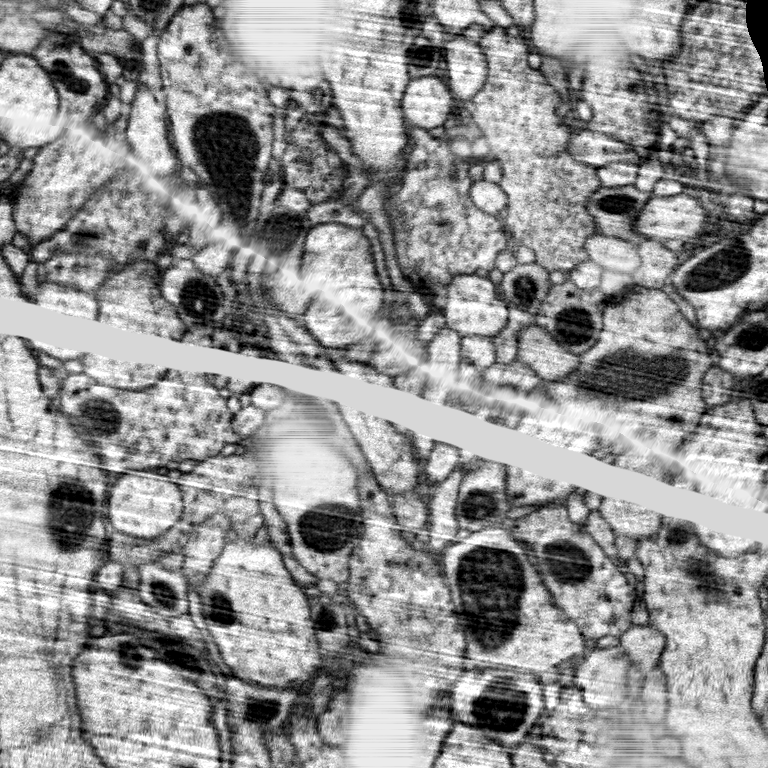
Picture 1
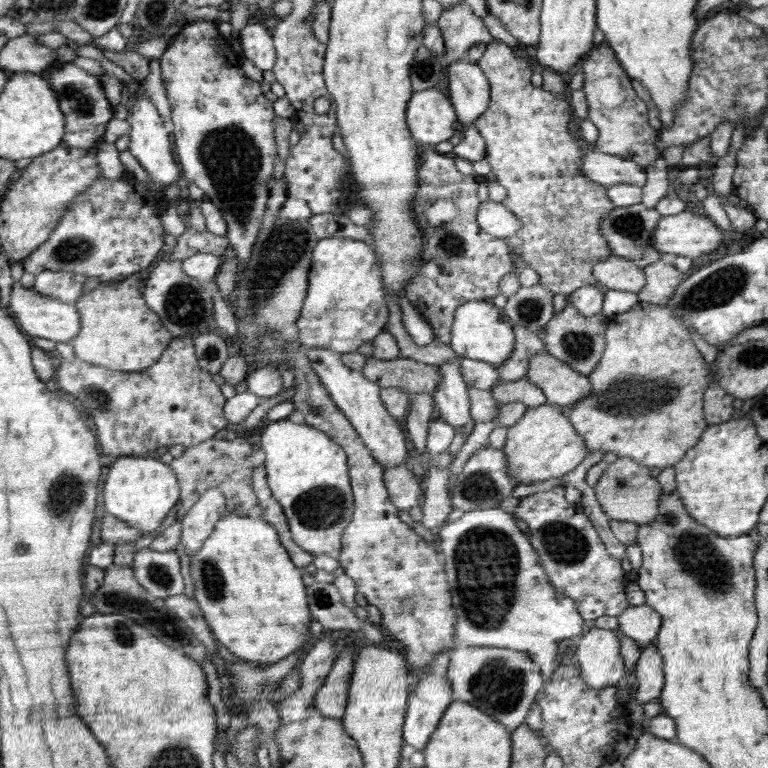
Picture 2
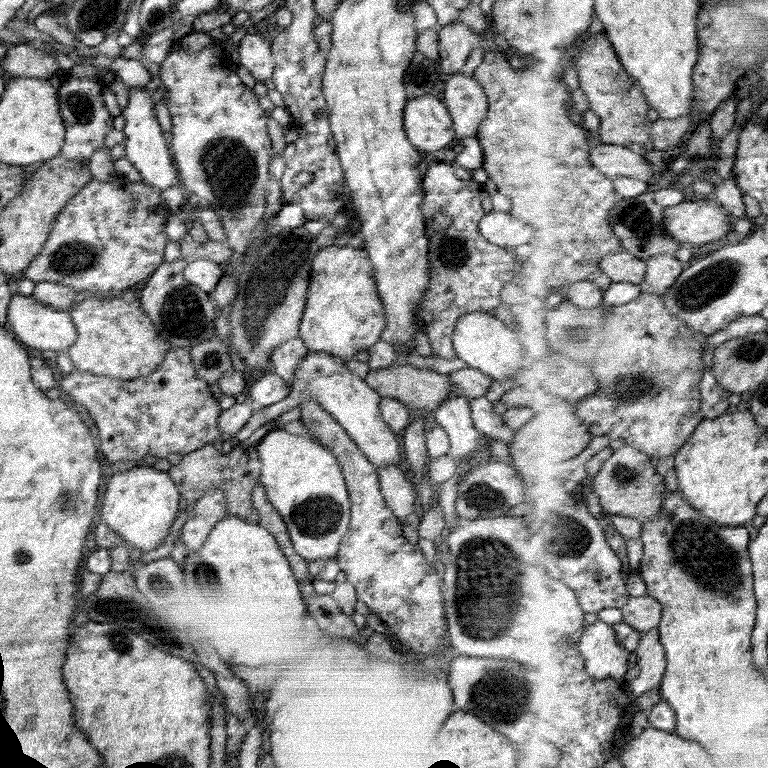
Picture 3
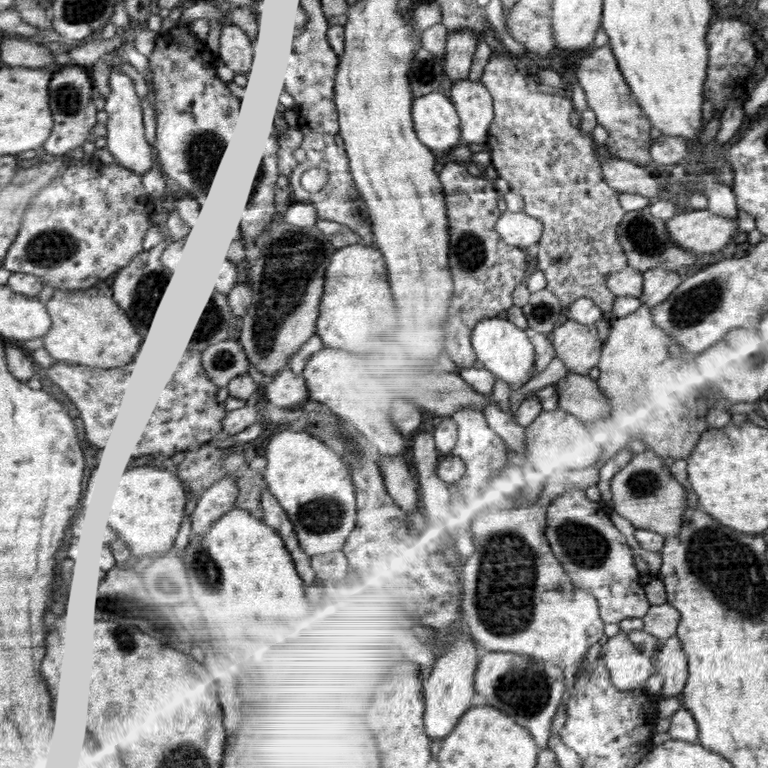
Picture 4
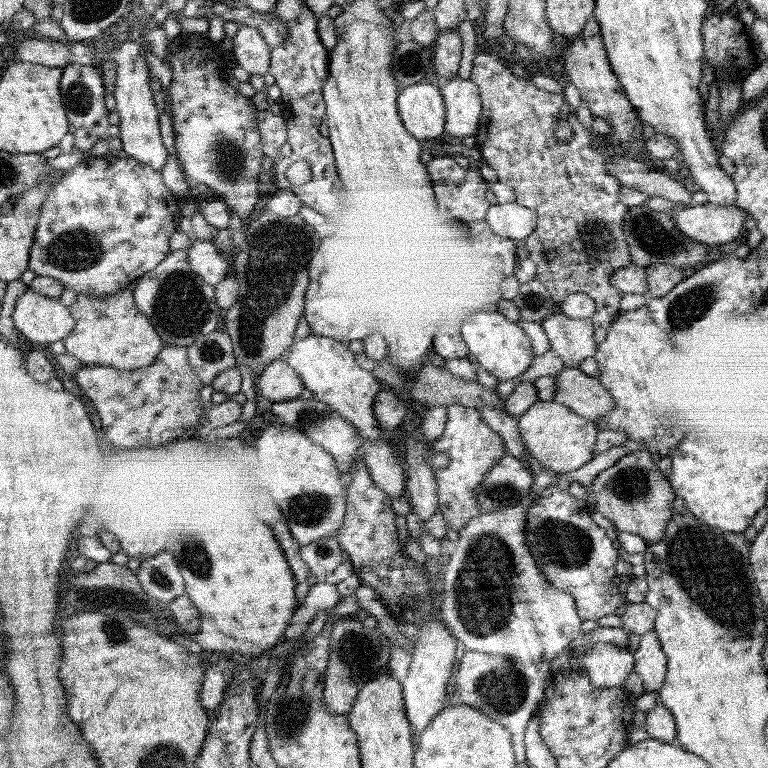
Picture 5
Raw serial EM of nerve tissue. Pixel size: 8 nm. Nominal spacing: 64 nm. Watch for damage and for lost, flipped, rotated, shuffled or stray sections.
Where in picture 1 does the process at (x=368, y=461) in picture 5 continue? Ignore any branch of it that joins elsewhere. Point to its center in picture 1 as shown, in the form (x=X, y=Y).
(x=410, y=512)

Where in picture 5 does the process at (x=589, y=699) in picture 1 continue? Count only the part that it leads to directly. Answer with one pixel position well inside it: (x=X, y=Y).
(x=608, y=666)

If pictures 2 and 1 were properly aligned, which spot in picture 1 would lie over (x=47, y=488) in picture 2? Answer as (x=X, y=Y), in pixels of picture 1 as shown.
(x=52, y=504)

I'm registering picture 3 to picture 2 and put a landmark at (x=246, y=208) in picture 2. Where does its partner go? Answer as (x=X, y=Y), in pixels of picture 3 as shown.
(x=246, y=217)

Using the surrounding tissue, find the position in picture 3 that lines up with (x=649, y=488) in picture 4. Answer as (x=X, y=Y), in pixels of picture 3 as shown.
(x=633, y=479)

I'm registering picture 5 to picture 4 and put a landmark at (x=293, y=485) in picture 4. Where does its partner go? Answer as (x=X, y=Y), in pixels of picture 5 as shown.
(x=285, y=478)

